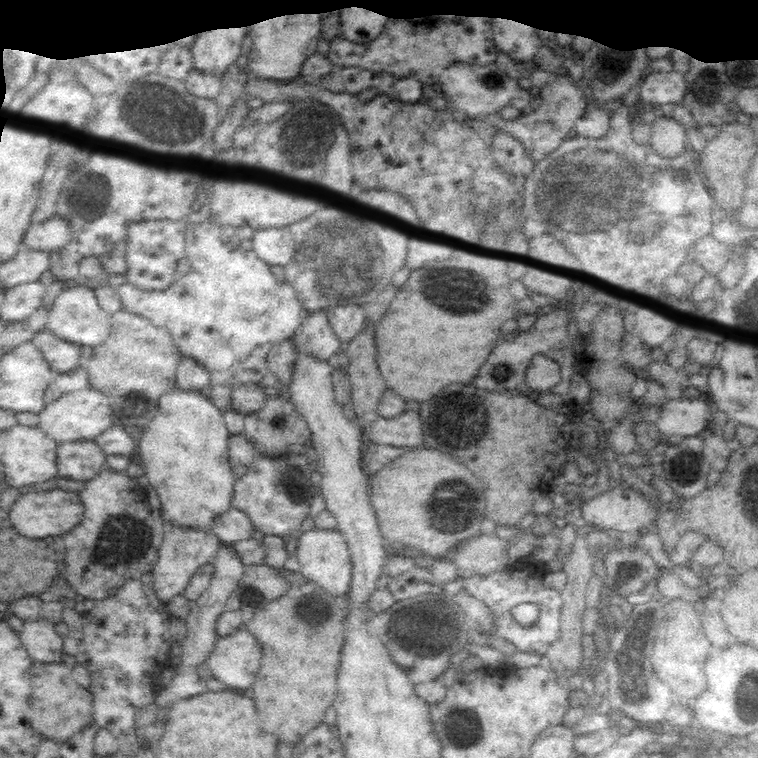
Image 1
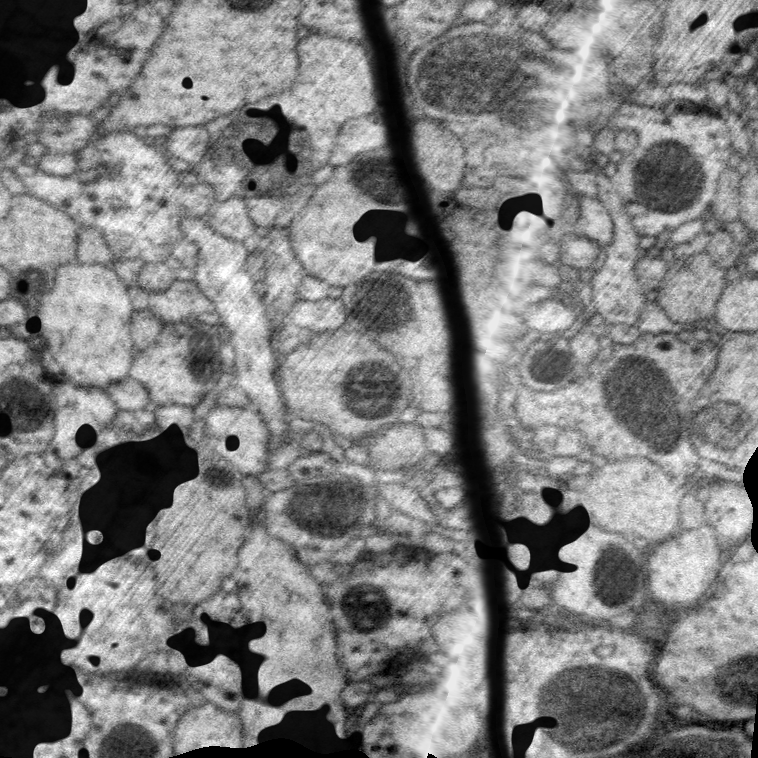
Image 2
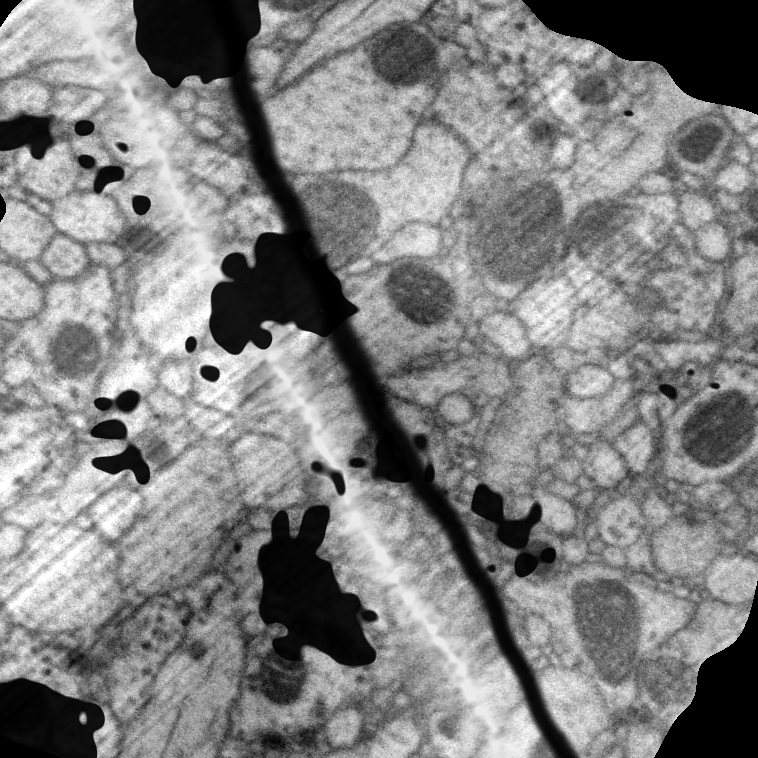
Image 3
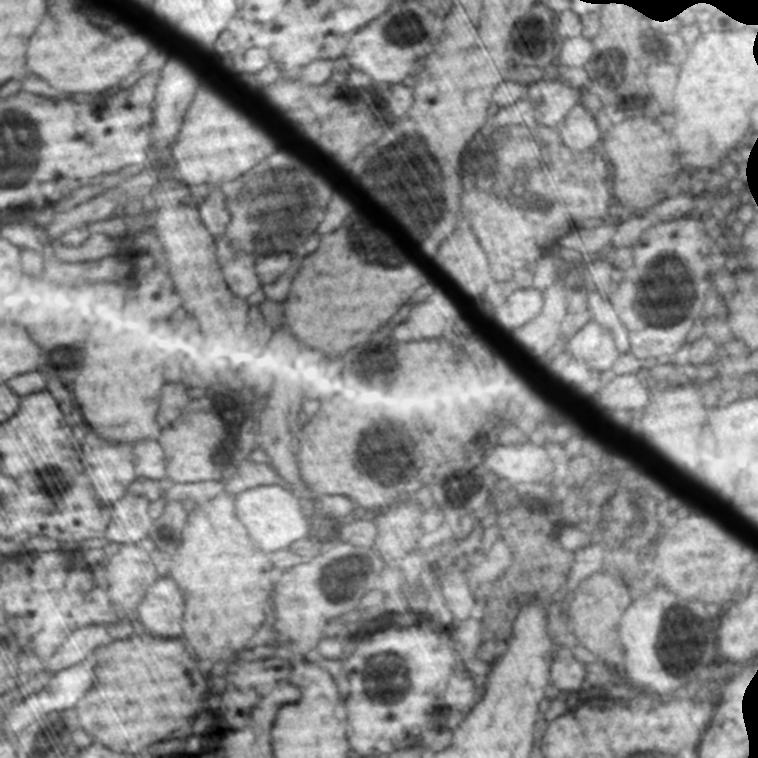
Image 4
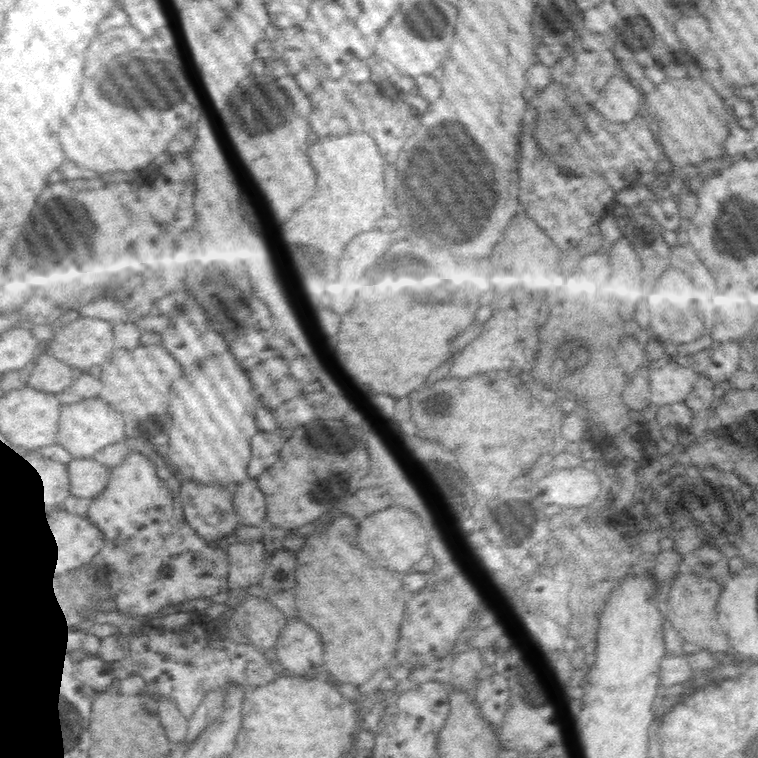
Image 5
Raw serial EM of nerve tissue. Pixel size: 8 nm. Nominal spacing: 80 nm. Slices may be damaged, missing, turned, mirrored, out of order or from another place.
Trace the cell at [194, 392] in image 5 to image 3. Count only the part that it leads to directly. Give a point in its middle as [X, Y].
[182, 293]

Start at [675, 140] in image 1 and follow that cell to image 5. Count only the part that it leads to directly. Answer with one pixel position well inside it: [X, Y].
[621, 101]

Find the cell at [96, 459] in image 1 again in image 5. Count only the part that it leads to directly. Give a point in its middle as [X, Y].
[88, 477]

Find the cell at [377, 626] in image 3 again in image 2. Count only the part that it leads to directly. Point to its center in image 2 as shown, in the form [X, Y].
[411, 502]

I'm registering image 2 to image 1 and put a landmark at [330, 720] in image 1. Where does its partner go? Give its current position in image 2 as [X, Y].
[227, 593]

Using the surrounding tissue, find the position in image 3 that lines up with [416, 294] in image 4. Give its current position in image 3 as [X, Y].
[428, 357]

